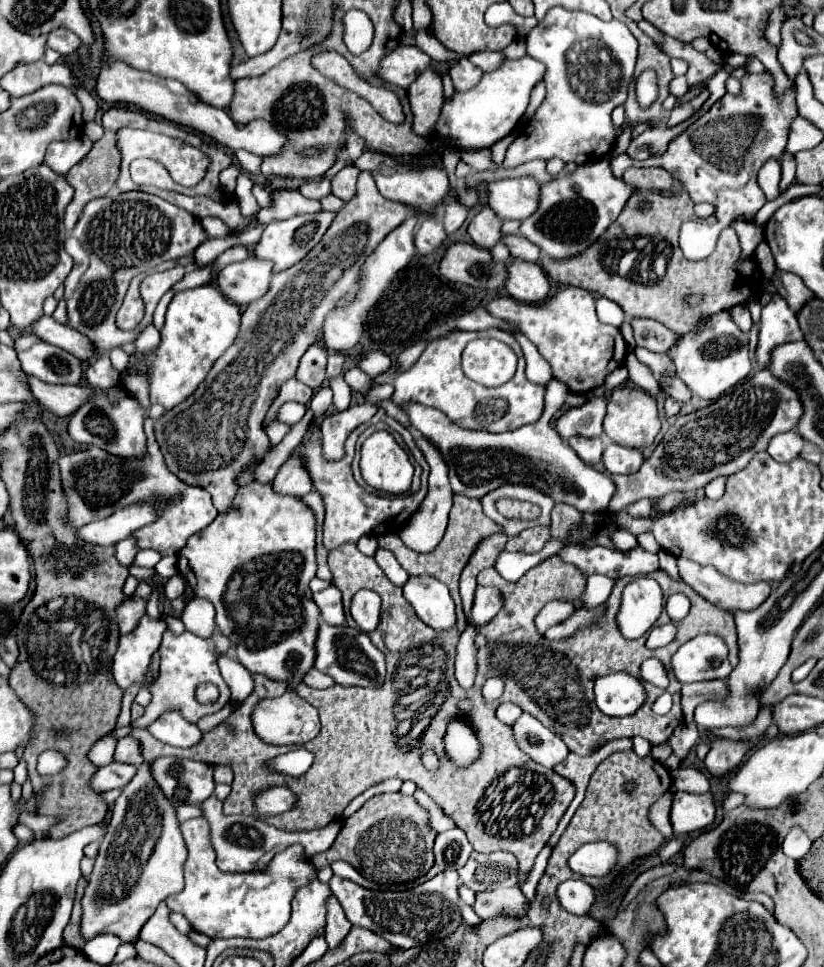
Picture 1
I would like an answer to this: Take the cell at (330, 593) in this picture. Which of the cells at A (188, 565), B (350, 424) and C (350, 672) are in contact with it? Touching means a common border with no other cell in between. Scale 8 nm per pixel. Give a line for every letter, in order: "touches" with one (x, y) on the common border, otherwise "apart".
A: touches (317, 606)
B: apart
C: touches (332, 625)

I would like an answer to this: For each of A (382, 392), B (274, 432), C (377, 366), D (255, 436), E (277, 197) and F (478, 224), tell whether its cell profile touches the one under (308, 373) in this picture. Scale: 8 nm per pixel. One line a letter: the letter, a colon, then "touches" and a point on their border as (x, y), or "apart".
A: apart
B: apart
C: apart
D: touches (302, 356)
E: apart
F: apart

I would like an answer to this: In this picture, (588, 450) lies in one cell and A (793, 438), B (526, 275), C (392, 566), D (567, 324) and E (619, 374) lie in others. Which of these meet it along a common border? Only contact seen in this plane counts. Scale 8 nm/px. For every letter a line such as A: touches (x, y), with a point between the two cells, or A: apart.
A: apart
B: apart
C: apart
D: apart
E: apart

